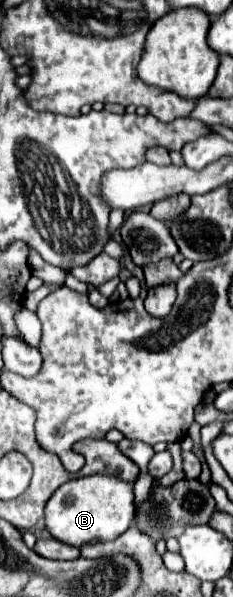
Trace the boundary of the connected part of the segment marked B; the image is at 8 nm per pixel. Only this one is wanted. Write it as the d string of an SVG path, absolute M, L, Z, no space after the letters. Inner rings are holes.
M90 475L64 483L46 503L46 529L48 533L72 547L86 543L110 541L122 535L134 521L134 485L114 475Z

